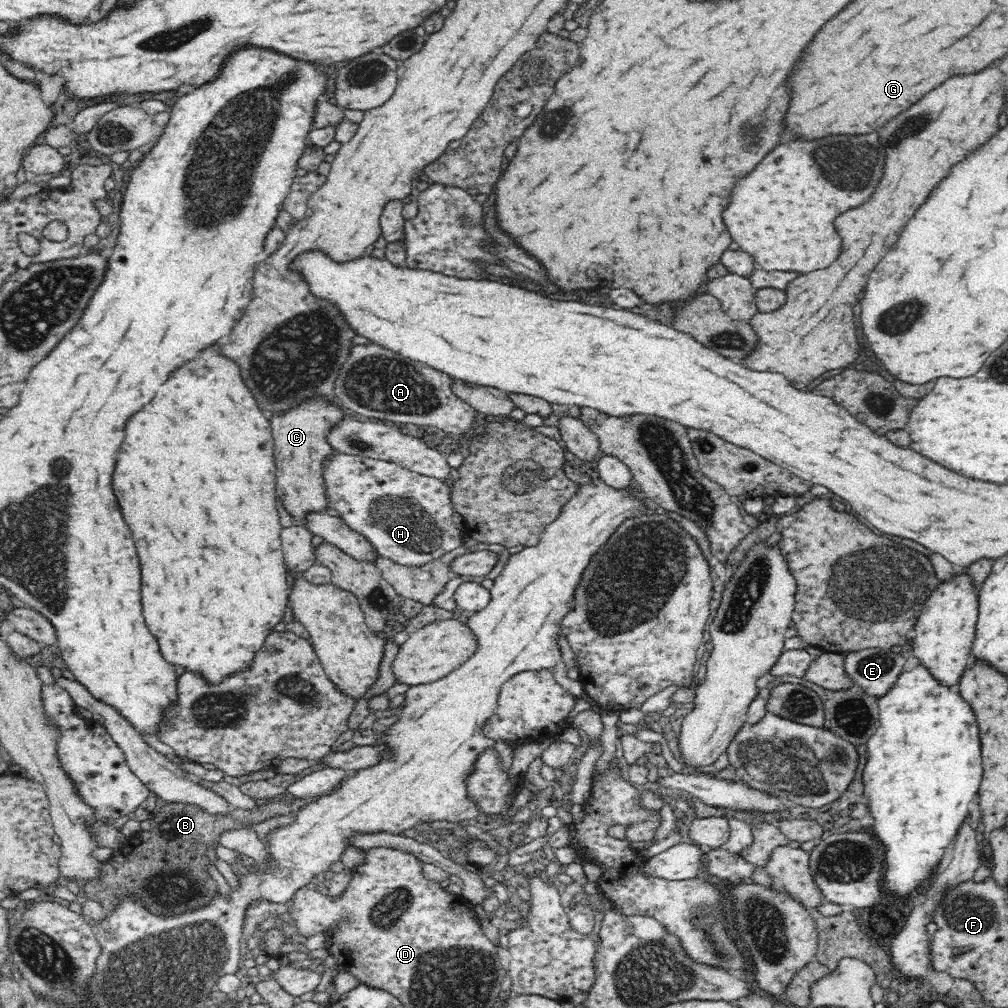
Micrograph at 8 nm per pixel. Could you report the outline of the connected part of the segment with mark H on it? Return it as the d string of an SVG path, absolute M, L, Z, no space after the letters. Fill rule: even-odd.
M338 452L326 455L321 467L328 506L336 509L344 525L361 534L380 555L403 565L416 566L463 545L466 535L453 521L455 512L451 505L450 489L444 480L414 472L395 462Z

